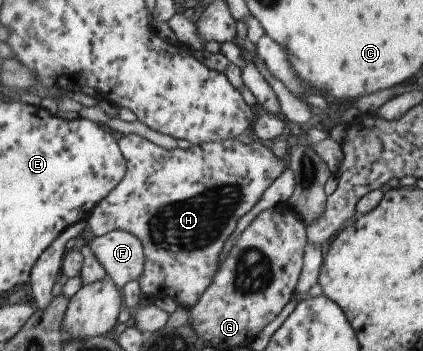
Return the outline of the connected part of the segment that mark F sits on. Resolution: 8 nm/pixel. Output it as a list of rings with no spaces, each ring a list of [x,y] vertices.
[[[117,229],[97,237],[91,230],[80,245],[91,243],[109,277],[123,290],[129,282],[141,281],[146,274],[146,246],[134,233]]]

